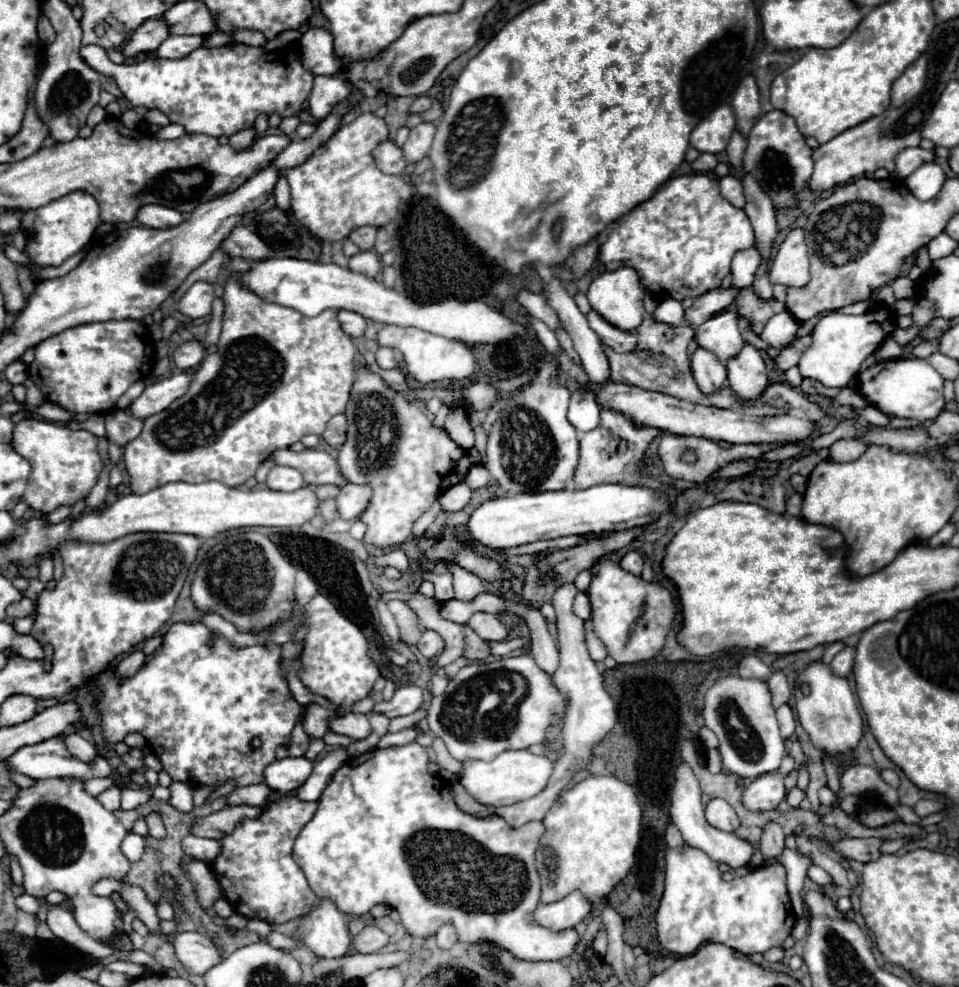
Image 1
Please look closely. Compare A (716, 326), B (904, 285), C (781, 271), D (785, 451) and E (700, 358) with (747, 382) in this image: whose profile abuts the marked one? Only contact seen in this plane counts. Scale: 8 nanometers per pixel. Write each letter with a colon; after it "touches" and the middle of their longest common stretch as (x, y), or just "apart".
A: touches (736, 354)
B: apart
C: apart
D: apart
E: touches (726, 372)

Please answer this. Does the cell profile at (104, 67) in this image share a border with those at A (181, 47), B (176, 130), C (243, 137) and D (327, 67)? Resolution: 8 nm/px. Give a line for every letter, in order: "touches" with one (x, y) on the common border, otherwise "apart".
A: touches (181, 57)
B: touches (180, 125)
C: touches (240, 130)
D: touches (303, 63)

